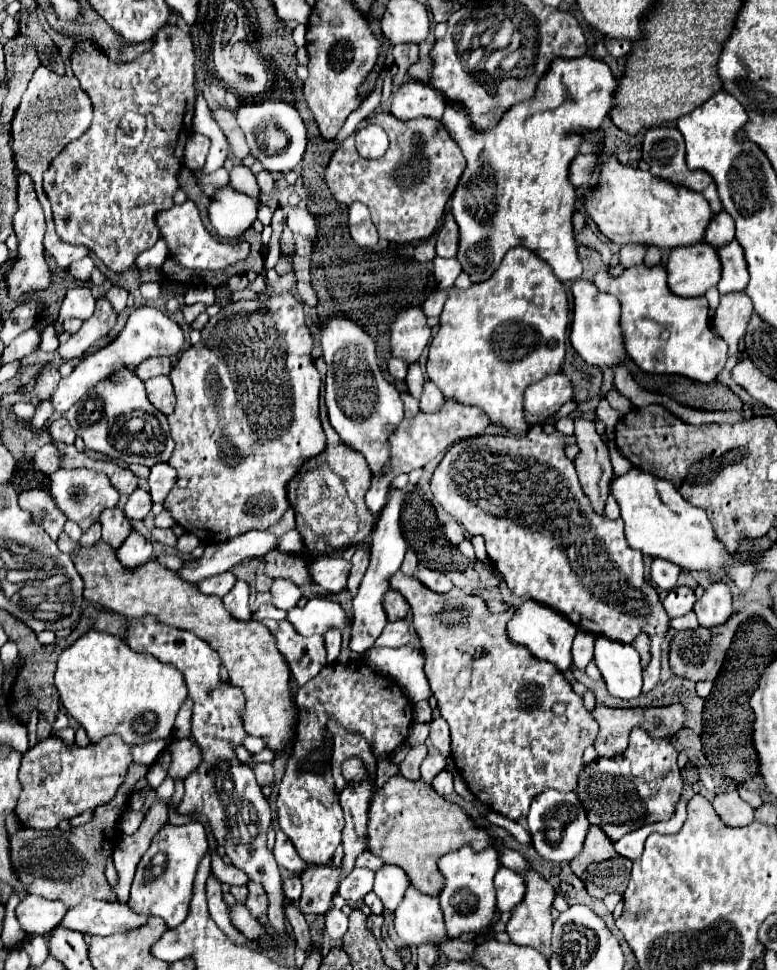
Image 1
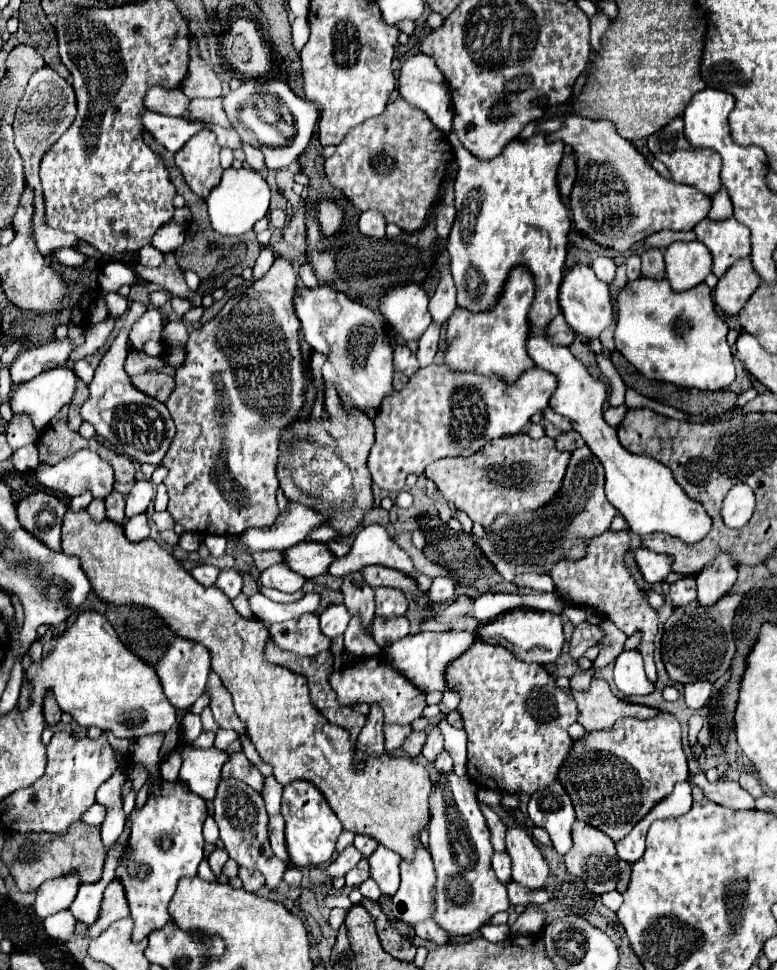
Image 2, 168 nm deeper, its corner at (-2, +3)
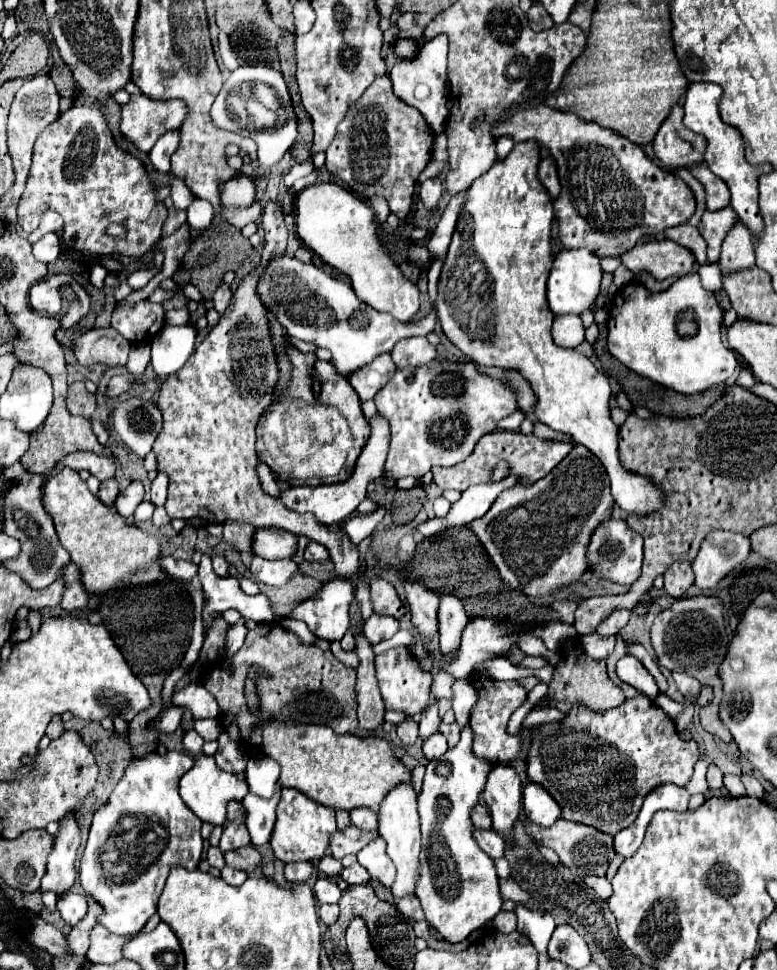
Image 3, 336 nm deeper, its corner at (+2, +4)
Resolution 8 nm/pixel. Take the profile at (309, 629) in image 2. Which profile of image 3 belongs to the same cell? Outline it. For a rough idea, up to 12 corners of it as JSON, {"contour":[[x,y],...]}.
{"contour":[[281,617],[279,625],[295,633],[305,645],[317,637],[297,619]]}

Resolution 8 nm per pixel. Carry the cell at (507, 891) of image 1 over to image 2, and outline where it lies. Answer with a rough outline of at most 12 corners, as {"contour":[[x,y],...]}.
{"contour":[[507,852],[493,854],[493,870],[501,882],[511,880],[511,860]]}

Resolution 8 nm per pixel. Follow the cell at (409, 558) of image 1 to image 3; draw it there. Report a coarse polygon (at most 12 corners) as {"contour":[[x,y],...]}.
{"contour":[[583,445],[467,527],[501,579],[547,595],[587,569],[611,519]]}

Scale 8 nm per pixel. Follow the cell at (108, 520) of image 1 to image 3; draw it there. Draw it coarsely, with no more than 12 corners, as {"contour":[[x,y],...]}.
{"contour":[[115,479],[101,483],[99,499],[105,505],[113,505],[119,495]]}

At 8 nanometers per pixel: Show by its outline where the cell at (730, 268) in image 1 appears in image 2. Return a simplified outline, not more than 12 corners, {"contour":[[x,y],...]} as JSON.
{"contour":[[735,216],[705,218],[695,234],[715,276],[749,256],[749,228]]}

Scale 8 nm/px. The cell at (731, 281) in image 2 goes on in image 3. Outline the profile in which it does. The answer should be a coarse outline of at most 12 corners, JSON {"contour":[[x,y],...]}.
{"contour":[[737,223],[725,237],[723,275],[755,267],[755,243]]}

